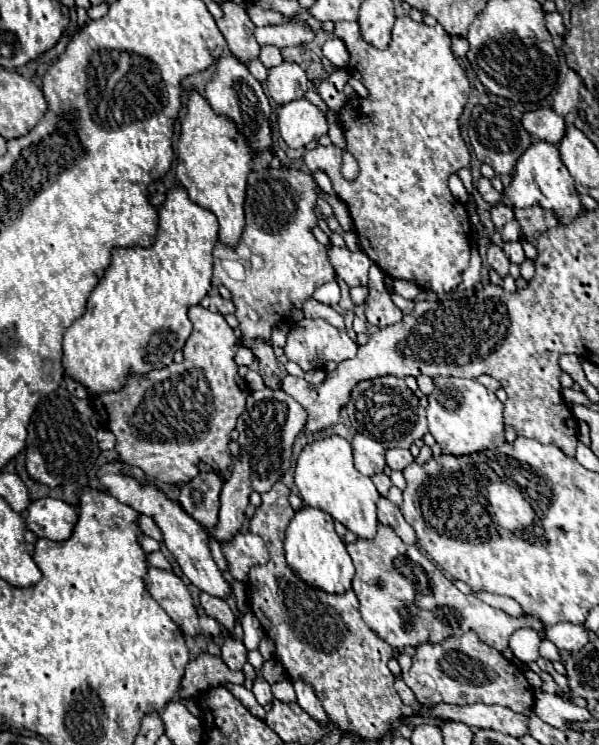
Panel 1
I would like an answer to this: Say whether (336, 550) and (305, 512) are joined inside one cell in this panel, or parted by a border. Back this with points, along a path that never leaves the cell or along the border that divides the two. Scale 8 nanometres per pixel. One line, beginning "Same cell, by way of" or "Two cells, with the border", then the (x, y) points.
Same cell, by way of (318, 531)

